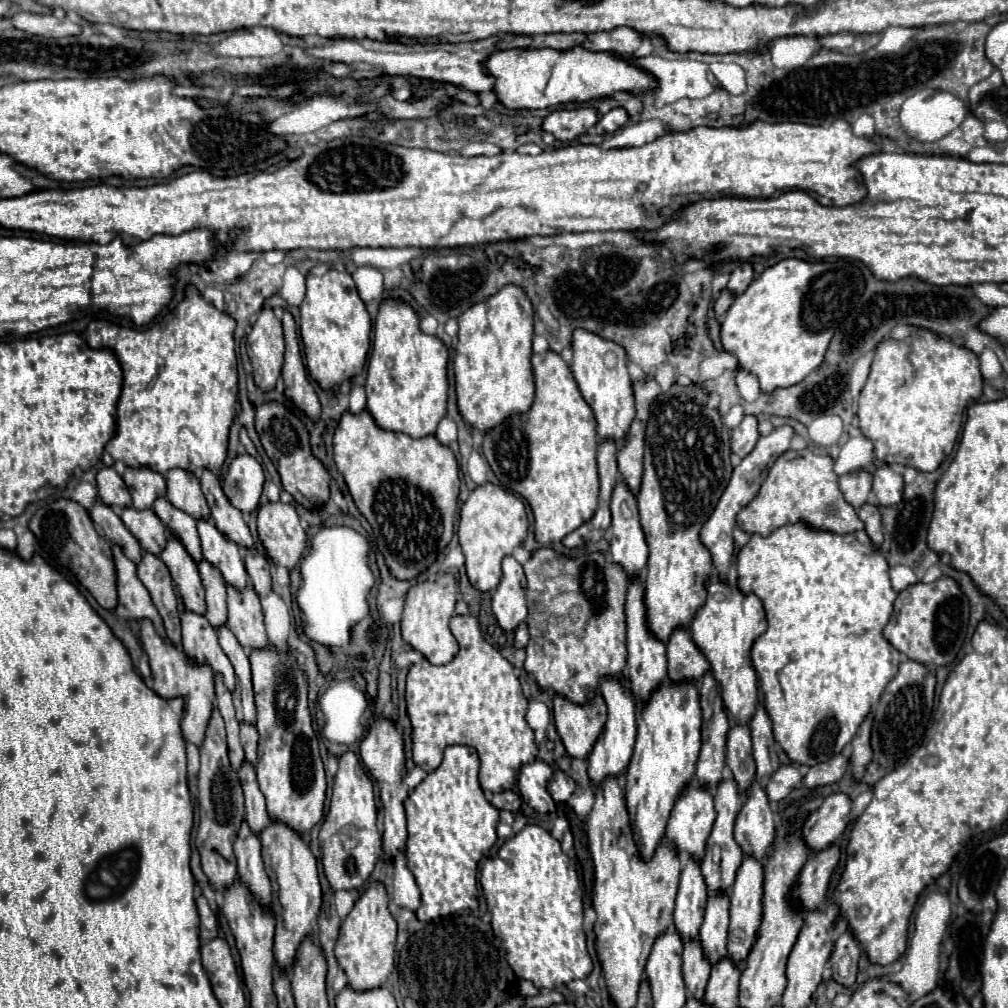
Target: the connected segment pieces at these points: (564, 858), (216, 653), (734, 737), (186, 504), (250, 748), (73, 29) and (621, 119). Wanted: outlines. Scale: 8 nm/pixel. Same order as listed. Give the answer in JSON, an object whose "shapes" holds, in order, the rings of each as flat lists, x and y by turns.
{"shapes":[[[526,825,520,833,508,839,496,857,488,857,480,883,492,915,492,929,506,949,506,961,520,979,532,981,538,989,556,989,574,979,588,977,592,959,586,949,586,935,582,929,582,891,576,869,570,857,560,849,560,843,542,827]],[[180,605,180,621,182,621,182,649,192,661,206,661,214,671,224,675,224,683,230,691,234,691,234,669,228,661,226,653,220,649,216,629,208,625,204,615,192,613]],[[732,723,730,731,728,731,726,765,730,767,732,777,738,783,740,791,744,791,756,775,756,765,754,765,754,757,752,757,750,727,746,723]],[[170,469,166,473,166,481,168,481,168,501,182,509,184,513,192,515,194,519,208,519,210,517,210,509,206,503,206,497,200,489,200,481,194,473,186,471,186,469]],[[240,723,240,739,250,763,256,763,256,745,258,745,258,731,252,723]],[[20,11,20,13,12,13,8,21,20,31,32,35,44,35,44,37,68,37,80,31,76,23,72,23,70,19,58,19,56,15,34,15]],[[610,109,606,115,602,115,596,123,596,131,598,135,604,135,604,133,614,133,616,129,620,129,622,125,628,123,628,113,624,109]]]}

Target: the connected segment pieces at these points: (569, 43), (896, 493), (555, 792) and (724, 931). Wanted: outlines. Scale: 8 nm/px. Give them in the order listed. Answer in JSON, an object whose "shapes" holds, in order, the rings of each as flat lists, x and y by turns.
{"shapes":[[[550,33,546,37,546,41,542,43,542,47,552,47,552,49,564,51,564,49,582,45,584,37,586,37,586,33]],[[880,465,874,471,872,491,880,505,896,505,902,497,902,489,904,489,904,477,898,475,890,465]],[[556,769,554,779,552,779,548,791,550,791,550,795,552,795,552,799,554,799,556,803,564,803,564,801,568,801,568,799,572,797,572,793,576,791,576,783,574,783,574,779,570,779,566,773,562,773,562,771]],[[710,893,704,923,700,927,700,941,708,953,710,963,716,963,726,955,726,935,728,935,728,893]]]}

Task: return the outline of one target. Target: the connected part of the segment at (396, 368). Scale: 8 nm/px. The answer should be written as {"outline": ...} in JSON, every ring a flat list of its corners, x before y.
{"outline":[[386,299,380,305,376,323,374,323,374,343,368,361,368,379,366,379,366,395,368,395,368,411,374,421,386,431,400,431,414,439,436,433,438,421,446,413,446,393,448,393,448,349,446,345,434,337,426,335,420,329,420,317,412,309,412,305,396,299]]}

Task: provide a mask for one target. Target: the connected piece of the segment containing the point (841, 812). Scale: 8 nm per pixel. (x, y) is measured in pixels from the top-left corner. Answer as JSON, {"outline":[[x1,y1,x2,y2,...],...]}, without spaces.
{"outline":[[834,793,824,799,824,803,808,817,804,825,804,839,810,849,820,851,842,837,846,825,850,823,852,799,846,793]]}

